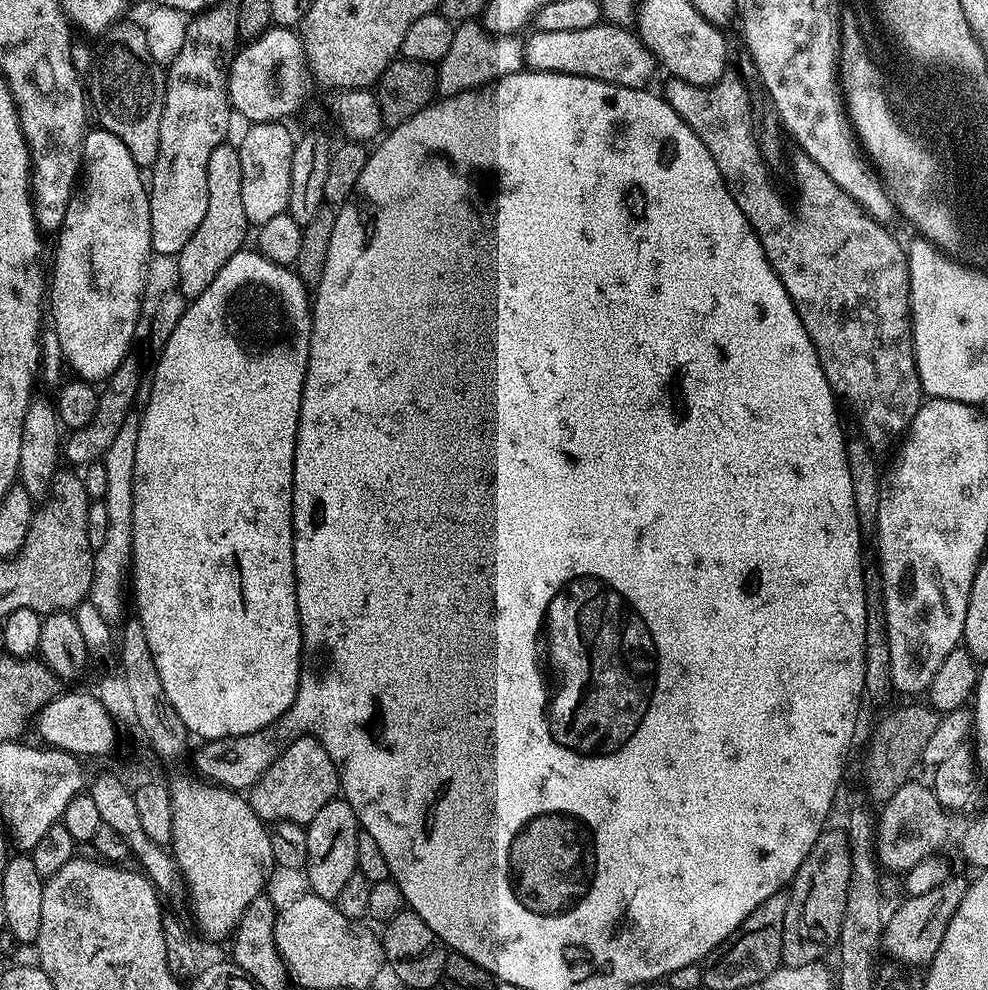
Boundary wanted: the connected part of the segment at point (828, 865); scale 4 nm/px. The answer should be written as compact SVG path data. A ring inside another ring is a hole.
M826 830L811 847L803 859L788 888L786 915L783 918L781 963L788 968L797 968L819 963L824 954L837 945L840 939L842 915L845 913L846 890L849 889L850 854L847 835L843 832Z

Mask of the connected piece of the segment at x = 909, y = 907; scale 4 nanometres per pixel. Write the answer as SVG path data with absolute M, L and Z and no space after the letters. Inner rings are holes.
M949 875L943 882L941 882L938 886L934 886L934 890L928 891L926 894L918 894L917 896L908 896L905 899L905 904L901 906L900 909L897 910L896 913L891 913L890 919L885 923L884 926L884 938L882 941L883 947L885 949L888 948L893 952L894 955L903 965L906 966L915 966L914 964L921 964L921 966L927 966L931 964L932 959L934 958L934 954L938 954L938 946L942 946L942 937L946 935L946 926L950 926L950 918L954 918L954 910L958 910L958 902L962 902L962 898L966 898L966 890L968 889L968 885L970 883L969 877L964 876L952 876Z

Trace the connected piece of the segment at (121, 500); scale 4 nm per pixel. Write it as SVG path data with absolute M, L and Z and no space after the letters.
M130 414L126 422L122 422L118 435L114 437L114 442L110 442L110 450L106 450L106 454L102 457L107 475L106 498L103 501L106 506L106 514L110 517L110 531L106 536L106 542L102 542L102 546L94 549L94 582L90 600L109 622L119 621L125 615L123 614L124 586L126 590L126 581L129 579L132 565L134 458L138 451L139 425L139 415Z

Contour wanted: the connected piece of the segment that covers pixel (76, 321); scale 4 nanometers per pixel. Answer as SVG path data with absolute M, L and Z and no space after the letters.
M92 126L84 133L82 146L82 175L78 180L78 187L73 192L70 202L66 206L66 218L62 218L56 236L56 257L50 260L50 327L58 334L61 342L64 363L69 369L73 368L75 375L81 380L89 382L107 381L118 370L124 360L129 359L128 347L132 344L132 335L136 332L136 323L140 320L140 299L144 296L144 283L148 280L148 263L154 260L152 243L150 242L150 202L148 201L148 184L142 177L142 169L136 165L134 158L130 158L130 150L110 130L99 126Z

